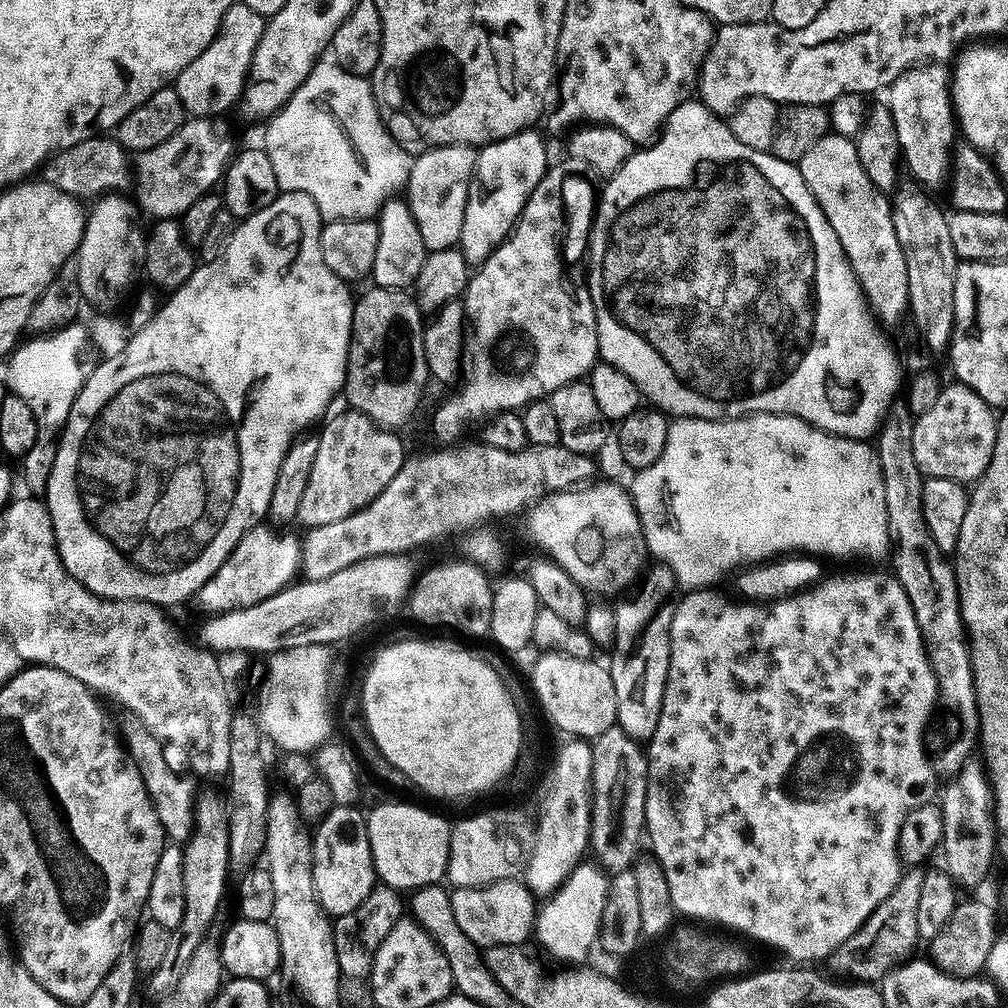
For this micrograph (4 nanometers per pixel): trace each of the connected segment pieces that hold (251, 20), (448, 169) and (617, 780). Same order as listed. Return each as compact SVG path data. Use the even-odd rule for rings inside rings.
M233 2L226 10L226 14L220 23L220 29L216 31L216 36L204 47L198 56L176 73L174 77L174 87L178 98L182 102L185 113L192 118L212 118L215 112L220 112L232 99L241 95L244 82L248 74L248 67L252 61L252 55L256 49L256 43L260 37L260 32L264 29L265 17L259 16L250 6L242 2Z
M441 144L421 151L413 159L406 199L414 222L418 222L418 234L422 234L422 242L429 252L459 245L462 218L466 218L466 198L476 169L476 153L471 144Z
M618 726L606 730L604 736L597 736L592 749L592 833L588 839L595 863L605 873L624 874L635 865L640 852L640 840L645 839L644 815L648 797L648 758L645 749L630 739Z

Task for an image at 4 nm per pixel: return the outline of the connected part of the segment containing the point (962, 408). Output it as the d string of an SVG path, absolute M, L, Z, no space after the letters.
M945 383L938 394L938 402L913 421L914 462L926 478L950 478L951 481L974 484L983 476L992 457L997 417L987 402L970 390L970 386L951 383Z

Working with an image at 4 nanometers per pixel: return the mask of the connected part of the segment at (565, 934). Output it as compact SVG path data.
M581 862L568 876L568 881L560 891L539 911L534 925L534 937L536 936L537 942L554 959L565 960L565 965L583 965L593 955L592 947L595 949L600 939L609 887L609 877L595 863Z

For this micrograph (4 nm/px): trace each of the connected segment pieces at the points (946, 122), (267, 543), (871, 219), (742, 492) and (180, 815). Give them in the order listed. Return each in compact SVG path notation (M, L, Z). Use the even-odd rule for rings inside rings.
M925 62L908 68L886 89L886 103L894 118L903 167L917 185L933 190L945 183L950 172L952 139L958 136L956 113L952 111L950 72L943 63Z
M257 526L240 539L230 558L222 564L210 580L196 593L195 603L200 603L204 614L223 614L239 608L249 608L278 596L297 579L302 559L302 544L292 536L279 536L271 527Z
M829 134L823 136L798 161L798 167L810 194L818 202L826 222L834 226L838 242L842 242L844 256L864 291L872 315L881 325L896 324L905 319L908 312L908 283L906 282L906 258L902 258L902 246L898 246L898 234L894 234L894 218L889 197L866 178L862 162L858 162L855 139Z
M754 412L747 416L738 416L735 420L703 420L697 416L673 419L668 425L666 450L662 450L662 458L658 458L658 462L654 462L654 466L647 469L646 474L633 476L636 477L632 480L630 495L644 531L644 541L648 544L649 553L655 559L657 556L660 559L657 561L672 571L677 589L685 593L703 592L719 585L716 583L727 572L735 573L745 566L771 562L789 554L811 554L816 558L833 556L836 560L865 556L868 560L880 560L883 556L885 559L890 552L892 539L886 518L886 490L882 490L882 470L873 445L824 432L797 416L783 416L777 412Z
M128 718L125 721L125 724L118 728L119 735L126 745L128 755L132 757L142 774L142 782L146 782L146 790L158 814L158 822L162 822L164 835L173 845L183 846L191 839L196 827L196 805L191 784L193 781L187 775L173 769L168 763L160 740L154 738L154 734L150 734L150 730L146 730L146 726L142 726L140 720Z

